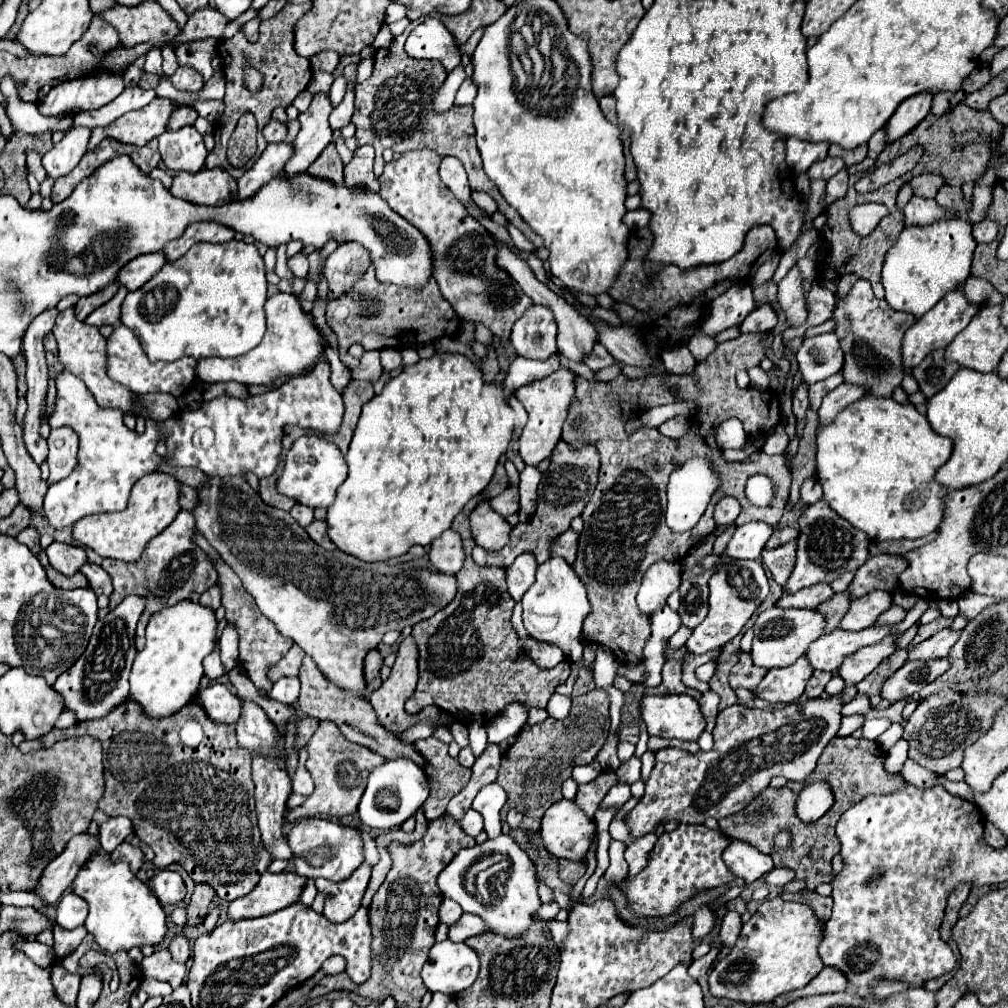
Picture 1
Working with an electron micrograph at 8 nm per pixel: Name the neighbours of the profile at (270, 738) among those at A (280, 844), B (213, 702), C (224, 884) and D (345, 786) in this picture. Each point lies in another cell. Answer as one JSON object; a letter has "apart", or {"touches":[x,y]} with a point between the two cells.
{"A":{"touches":[265,757]},"B":{"touches":[240,712]},"C":{"touches":[238,743]},"D":"apart"}

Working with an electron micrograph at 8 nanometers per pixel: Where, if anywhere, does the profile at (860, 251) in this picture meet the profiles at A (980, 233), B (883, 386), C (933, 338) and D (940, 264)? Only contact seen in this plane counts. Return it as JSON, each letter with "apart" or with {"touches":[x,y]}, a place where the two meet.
{"A":"apart","B":{"touches":[872,288]},"C":"apart","D":{"touches":[884,261]}}

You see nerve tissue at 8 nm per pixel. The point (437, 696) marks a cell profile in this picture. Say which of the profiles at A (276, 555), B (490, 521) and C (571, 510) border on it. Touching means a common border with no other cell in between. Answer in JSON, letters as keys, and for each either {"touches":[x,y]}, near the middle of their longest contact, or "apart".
{"A":{"touches":[443,606]},"B":{"touches":[470,530]},"C":{"touches":[484,566]}}

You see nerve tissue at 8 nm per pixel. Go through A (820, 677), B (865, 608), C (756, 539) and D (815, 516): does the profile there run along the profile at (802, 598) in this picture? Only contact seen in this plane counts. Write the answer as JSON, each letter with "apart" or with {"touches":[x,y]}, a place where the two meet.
{"A":"apart","B":"apart","C":"apart","D":{"touches":[807,586]}}

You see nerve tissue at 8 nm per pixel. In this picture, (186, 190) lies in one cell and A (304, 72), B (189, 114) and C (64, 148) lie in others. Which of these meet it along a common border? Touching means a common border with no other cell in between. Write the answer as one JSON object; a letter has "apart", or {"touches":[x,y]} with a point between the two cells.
{"A":{"touches":[224,170]},"B":"apart","C":"apart"}

